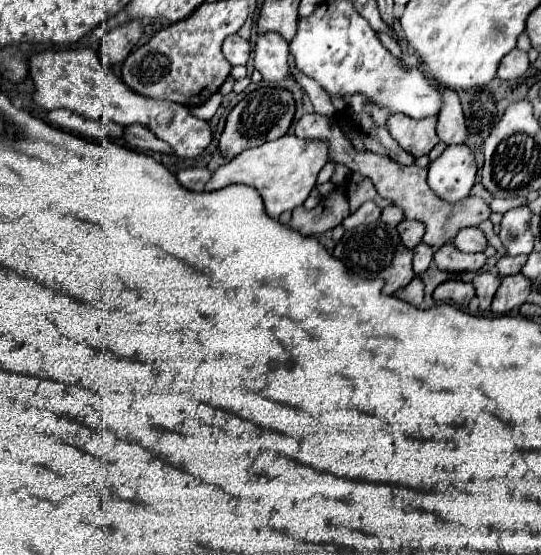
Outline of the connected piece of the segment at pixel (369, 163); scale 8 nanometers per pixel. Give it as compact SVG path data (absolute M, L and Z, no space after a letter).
M315 113L313 115L303 115L295 125L295 135L301 137L301 139L313 139L313 141L327 143L329 145L329 161L343 163L351 171L357 171L357 173L369 177L381 197L391 199L391 203L395 203L397 207L403 209L405 219L417 219L425 225L423 241L427 245L431 245L433 249L439 249L441 245L451 243L461 229L479 225L481 221L489 219L489 215L491 215L489 205L483 199L477 199L477 197L461 199L461 203L445 203L443 199L437 199L437 195L433 195L433 191L427 185L427 169L421 169L417 165L405 167L405 165L393 163L387 157L381 157L377 153L357 151L351 145L351 141L345 139L339 125L329 121L327 117L321 117L321 115L315 115Z

